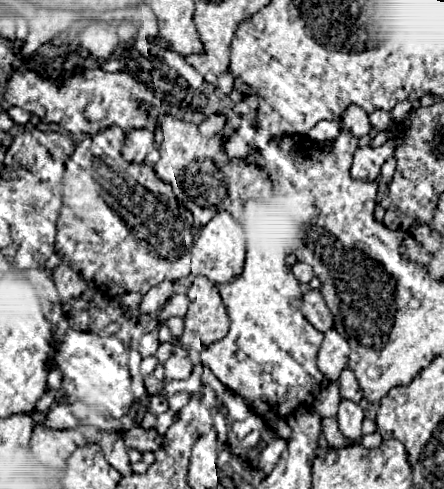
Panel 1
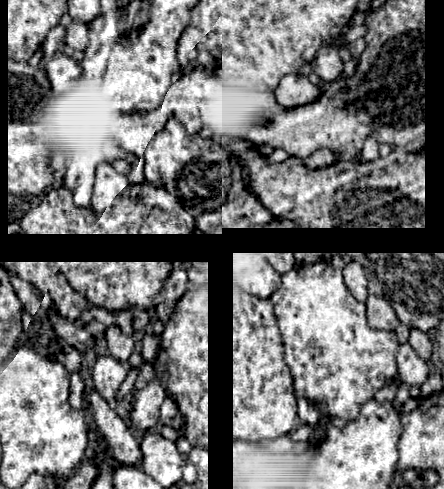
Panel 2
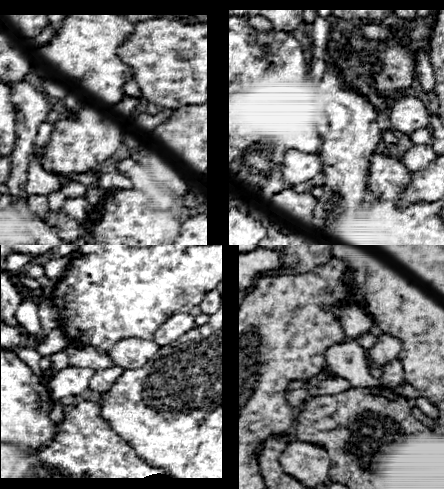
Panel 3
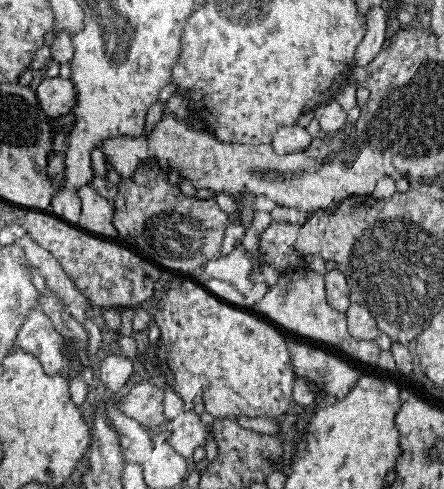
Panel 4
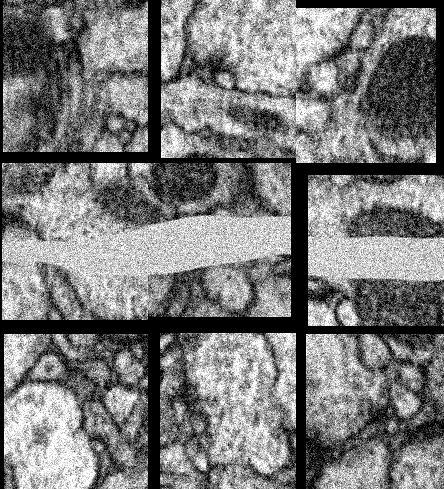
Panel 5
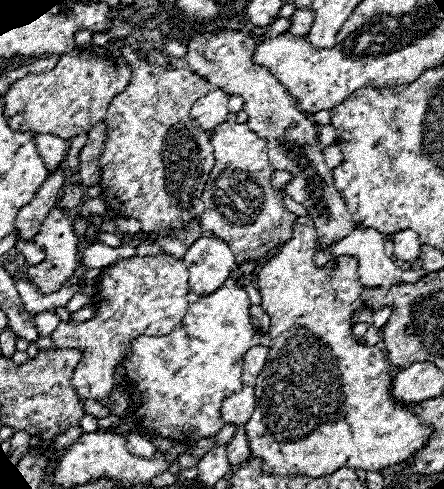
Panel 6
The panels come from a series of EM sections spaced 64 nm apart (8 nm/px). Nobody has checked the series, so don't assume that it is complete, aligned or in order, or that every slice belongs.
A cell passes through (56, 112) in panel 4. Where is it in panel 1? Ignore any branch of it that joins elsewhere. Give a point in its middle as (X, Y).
(100, 39)

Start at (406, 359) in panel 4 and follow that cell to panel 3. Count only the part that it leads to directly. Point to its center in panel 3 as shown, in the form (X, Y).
(102, 381)

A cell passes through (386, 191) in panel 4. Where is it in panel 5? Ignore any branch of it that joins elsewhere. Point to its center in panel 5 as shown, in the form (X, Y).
(371, 155)

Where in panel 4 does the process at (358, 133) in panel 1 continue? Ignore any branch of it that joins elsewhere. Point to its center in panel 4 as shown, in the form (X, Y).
(331, 118)

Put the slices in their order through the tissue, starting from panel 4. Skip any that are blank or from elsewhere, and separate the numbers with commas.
4, 2, 5, 6, 3, 1

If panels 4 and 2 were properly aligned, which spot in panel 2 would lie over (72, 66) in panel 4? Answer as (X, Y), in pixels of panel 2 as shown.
(86, 44)

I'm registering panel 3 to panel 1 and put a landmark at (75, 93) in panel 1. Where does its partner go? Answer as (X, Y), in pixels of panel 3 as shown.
(353, 92)

